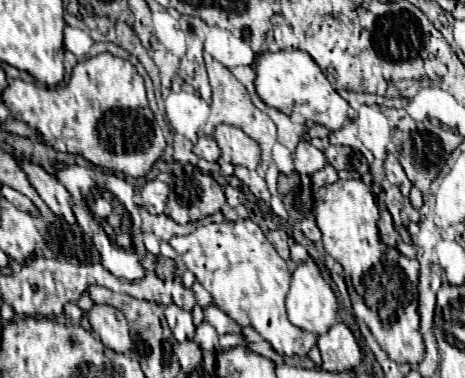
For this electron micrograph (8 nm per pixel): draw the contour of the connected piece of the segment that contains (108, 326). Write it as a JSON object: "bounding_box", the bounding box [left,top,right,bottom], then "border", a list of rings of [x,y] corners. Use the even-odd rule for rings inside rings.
{"bounding_box":[86,304,132,352],"border":[[[94,304],[86,316],[90,320],[94,334],[100,336],[104,346],[112,348],[114,352],[128,352],[130,350],[132,340],[128,334],[128,322],[122,312],[118,312],[112,306]]]}

